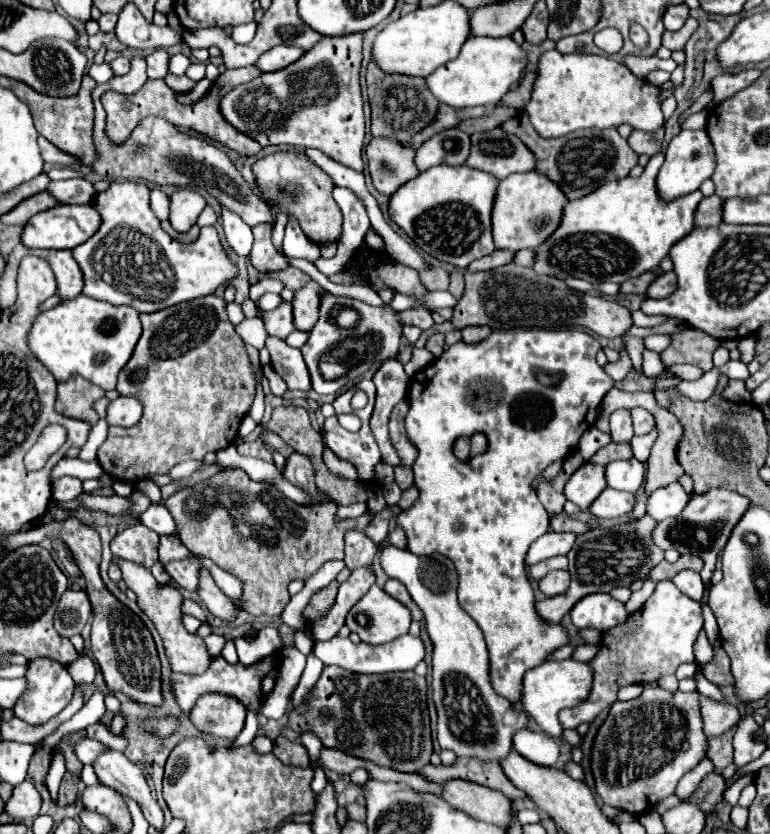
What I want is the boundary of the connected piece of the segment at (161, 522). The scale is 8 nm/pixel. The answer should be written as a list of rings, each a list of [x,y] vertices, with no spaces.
[[[150,505],[144,515],[140,517],[140,521],[150,527],[152,531],[156,531],[158,535],[172,535],[176,533],[176,525],[174,525],[174,519],[172,515],[168,513],[168,509],[164,505]]]

